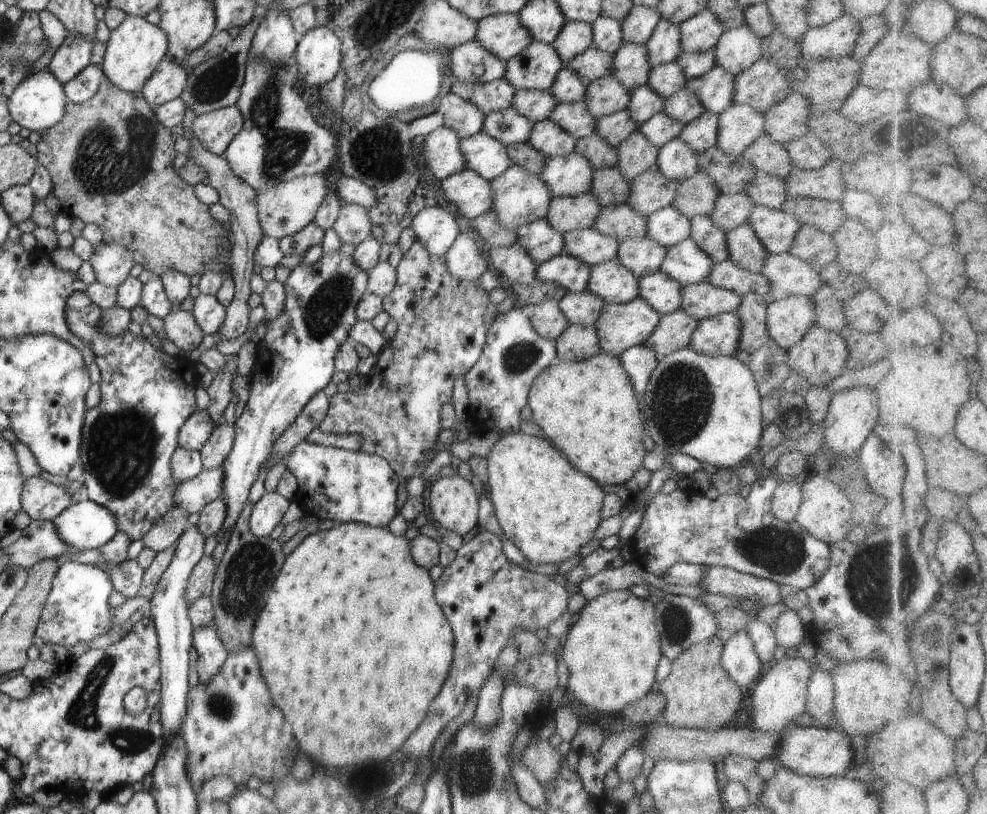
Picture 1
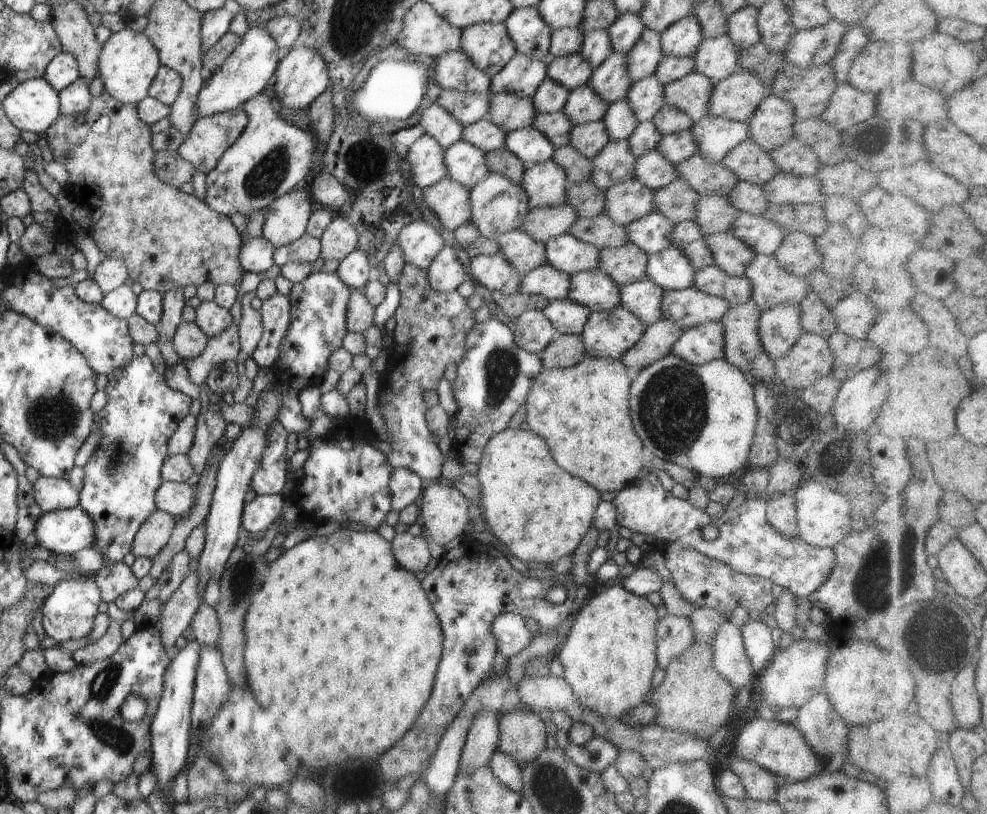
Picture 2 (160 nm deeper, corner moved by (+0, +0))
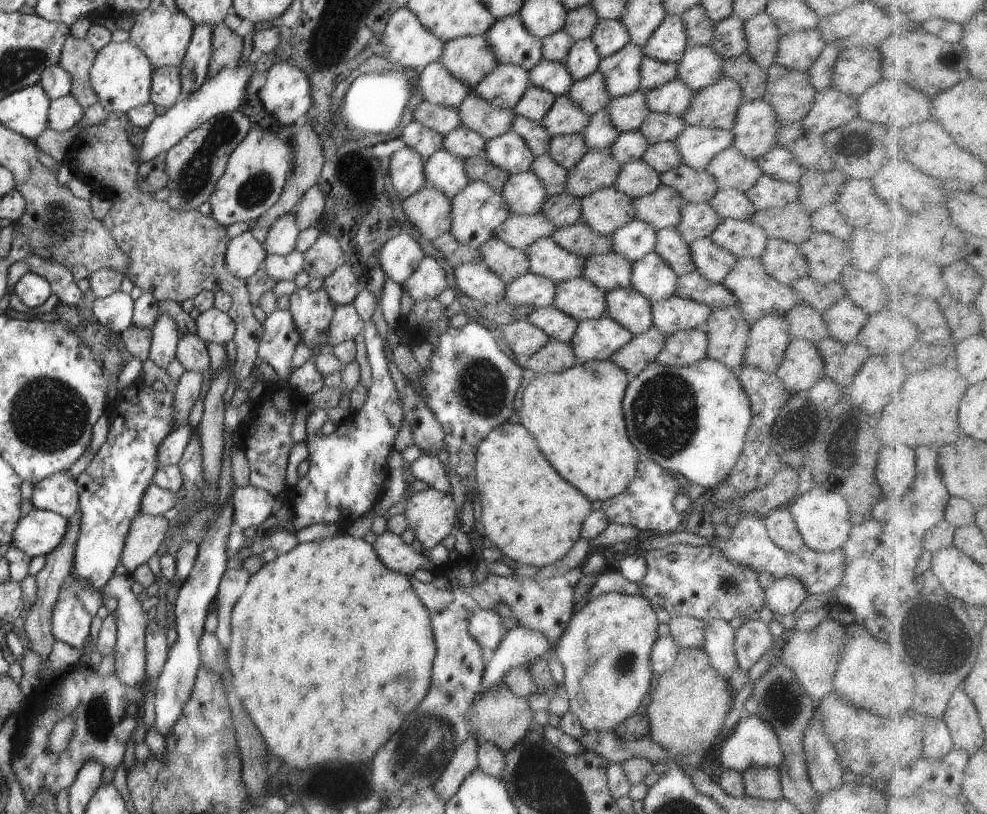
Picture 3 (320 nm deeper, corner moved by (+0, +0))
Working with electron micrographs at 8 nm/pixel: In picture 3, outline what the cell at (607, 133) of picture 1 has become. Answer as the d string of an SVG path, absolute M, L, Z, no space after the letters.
M562 135L552 138L547 153L554 162L567 171L572 168L583 156L587 148L583 138L578 135Z

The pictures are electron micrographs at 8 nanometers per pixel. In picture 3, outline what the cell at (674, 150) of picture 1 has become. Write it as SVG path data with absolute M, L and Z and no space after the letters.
M638 159L621 166L613 187L635 200L654 192L660 185L662 184L657 170L648 162Z

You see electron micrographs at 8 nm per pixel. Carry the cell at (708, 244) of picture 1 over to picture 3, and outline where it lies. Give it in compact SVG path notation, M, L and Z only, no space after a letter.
M674 227L657 230L653 252L671 266L677 277L695 270L689 254L689 245Z

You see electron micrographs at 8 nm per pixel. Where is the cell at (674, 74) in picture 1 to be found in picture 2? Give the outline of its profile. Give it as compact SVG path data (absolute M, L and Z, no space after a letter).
M654 75L631 84L625 98L639 123L651 121L658 110L664 106L663 90L664 85L658 82Z

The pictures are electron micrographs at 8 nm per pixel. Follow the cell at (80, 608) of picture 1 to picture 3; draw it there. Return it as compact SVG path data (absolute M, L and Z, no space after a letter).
M78 596L58 601L51 616L51 631L55 640L62 640L74 650L82 652L90 639L92 618Z

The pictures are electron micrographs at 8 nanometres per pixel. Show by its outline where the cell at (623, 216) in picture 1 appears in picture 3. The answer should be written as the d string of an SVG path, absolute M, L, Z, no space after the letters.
M576 221L570 226L557 228L550 236L564 250L587 259L611 251L610 236L596 234L587 224Z

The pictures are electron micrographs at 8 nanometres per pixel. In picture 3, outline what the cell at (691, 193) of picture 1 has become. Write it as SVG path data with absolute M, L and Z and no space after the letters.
M660 185L654 192L635 199L632 208L636 219L660 230L680 222L680 209L686 203L673 188Z

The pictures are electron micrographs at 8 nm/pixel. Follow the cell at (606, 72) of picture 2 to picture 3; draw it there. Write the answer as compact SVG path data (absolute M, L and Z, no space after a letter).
M598 71L574 81L566 96L590 116L601 111L612 100L606 92L604 77Z

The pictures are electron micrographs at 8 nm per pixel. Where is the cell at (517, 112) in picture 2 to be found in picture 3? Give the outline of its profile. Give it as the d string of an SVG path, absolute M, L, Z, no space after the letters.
M473 90L454 108L457 108L461 126L486 140L510 131L512 121L516 118L513 109L494 106L480 98Z

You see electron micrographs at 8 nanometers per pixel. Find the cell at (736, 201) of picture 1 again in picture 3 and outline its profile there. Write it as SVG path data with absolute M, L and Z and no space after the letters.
M686 203L680 209L680 222L674 227L689 245L707 237L722 220L709 203Z

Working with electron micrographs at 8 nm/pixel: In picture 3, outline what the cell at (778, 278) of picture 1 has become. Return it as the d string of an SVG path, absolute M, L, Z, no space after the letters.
M759 258L738 259L731 272L719 283L736 297L744 320L750 326L767 314L785 315L798 302L796 291L791 286L784 286L769 277Z

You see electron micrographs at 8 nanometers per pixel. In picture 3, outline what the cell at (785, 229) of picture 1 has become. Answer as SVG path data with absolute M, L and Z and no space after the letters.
M722 219L707 237L738 259L760 258L769 239L763 228L734 219Z

